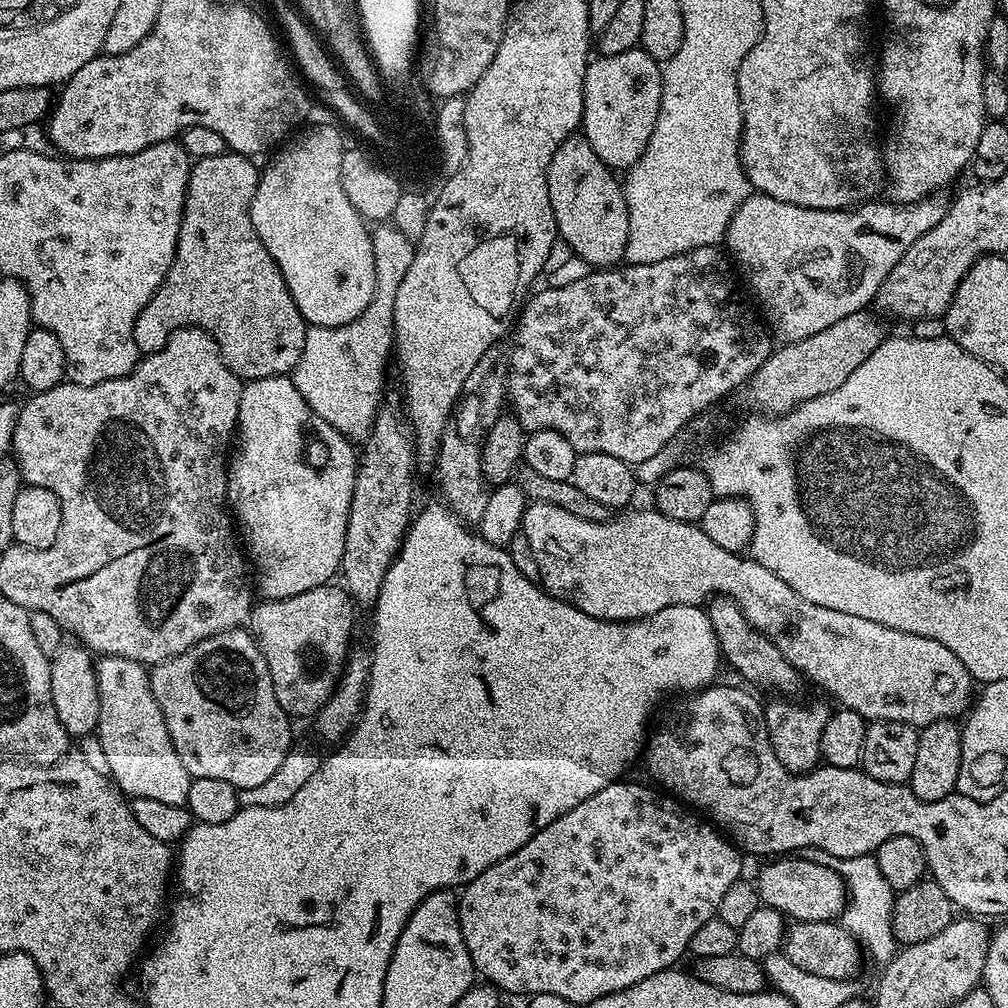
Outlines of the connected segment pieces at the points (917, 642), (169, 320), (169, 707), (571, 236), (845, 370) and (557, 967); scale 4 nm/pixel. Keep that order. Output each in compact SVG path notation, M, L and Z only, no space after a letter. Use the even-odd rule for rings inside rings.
M529 503L524 511L522 534L530 538L530 550L538 558L539 583L544 591L594 618L621 622L658 614L666 606L704 606L713 597L726 596L744 611L750 626L766 634L782 650L782 658L794 665L801 677L809 676L837 700L837 705L854 709L865 721L900 720L919 730L930 722L956 720L969 711L973 678L942 642L894 630L870 622L870 618L858 618L858 614L842 614L842 610L830 610L830 606L814 606L814 602L806 602L798 590L786 586L774 570L766 570L751 555L718 546L699 523L678 522L655 510L632 511L617 515L617 520L588 522L558 506Z
M234 151L214 158L195 161L188 179L184 213L176 239L176 253L170 270L158 286L154 298L146 302L134 322L134 342L141 354L157 352L180 328L200 328L214 338L226 366L241 381L261 380L271 376L288 376L302 358L309 325L305 324L294 298L282 278L282 270L270 258L262 238L254 230L252 199L260 181L260 172L247 156Z
M243 627L231 628L225 632L214 634L205 640L199 640L198 643L187 648L182 654L178 654L169 660L163 660L162 663L151 669L148 681L152 687L154 698L162 710L162 718L166 718L166 730L170 734L174 750L178 750L178 758L182 758L182 766L186 766L186 770L194 778L219 778L222 782L230 782L230 786L234 786L238 790L250 786L259 786L261 782L266 782L266 778L273 776L274 770L278 770L278 766L282 766L282 758L286 758L286 754L293 747L293 721L288 713L282 710L282 706L278 706L278 698L274 694L274 686L270 678L270 670L266 666L266 658L262 658L251 631L245 630Z
M573 134L560 143L558 150L550 158L550 166L546 174L546 186L550 194L550 206L554 210L554 222L561 241L572 247L571 251L584 260L593 269L607 270L619 265L624 260L626 242L630 234L630 218L624 197L621 181L616 180L617 173L594 154L594 146L583 134Z
M867 311L855 312L842 322L834 322L834 326L826 326L826 330L818 330L818 334L810 334L810 338L781 343L747 381L748 396L756 407L753 409L769 418L784 416L802 402L810 402L810 398L838 390L886 338L883 326L868 315Z
M624 783L606 786L598 790L598 794L586 798L586 802L578 802L574 810L562 814L557 820L550 822L550 826L538 830L538 834L534 834L530 842L526 842L526 846L514 850L514 854L502 858L494 866L478 874L478 878L474 878L459 893L460 929L466 942L466 950L470 950L472 965L481 977L485 976L483 979L489 985L495 986L501 993L528 992L529 997L558 994L558 998L566 998L577 1006L587 1006L606 994L626 990L642 982L642 978L650 978L650 974L669 971L675 965L672 963L688 952L688 943L690 938L694 938L698 926L702 926L702 922L710 922L716 916L718 902L722 902L726 890L730 890L730 886L741 879L743 872L740 871L744 868L743 858L745 859L741 849L725 839L707 819L701 818L675 799L664 798L668 800L660 801L650 789L643 788L640 784Z

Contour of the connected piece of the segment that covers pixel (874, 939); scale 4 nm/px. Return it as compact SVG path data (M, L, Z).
M817 851L814 859L822 866L830 866L844 879L848 888L848 904L844 907L842 923L844 929L851 934L861 949L873 960L877 966L883 966L896 955L898 943L891 930L891 916L893 910L894 890L886 878L882 878L882 870L878 870L872 856L859 856L839 860L834 854Z

